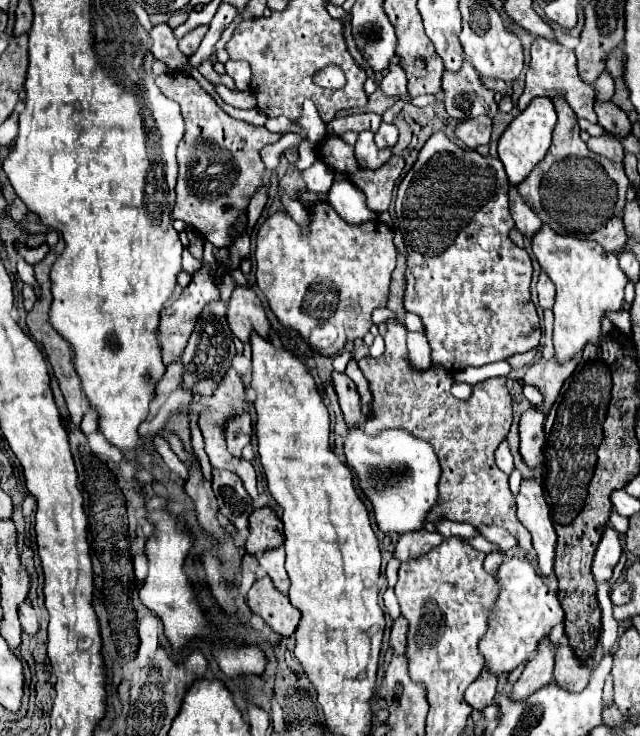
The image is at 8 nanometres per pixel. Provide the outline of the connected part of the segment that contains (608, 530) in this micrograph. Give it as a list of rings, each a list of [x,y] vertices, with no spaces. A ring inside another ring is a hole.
[[[605,526],[601,542],[599,542],[599,546],[595,550],[595,558],[593,558],[593,576],[597,582],[611,578],[613,566],[617,564],[619,556],[621,556],[619,534],[615,528]]]

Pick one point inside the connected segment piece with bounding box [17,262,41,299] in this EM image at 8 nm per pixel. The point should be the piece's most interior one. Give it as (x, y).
(25, 271)

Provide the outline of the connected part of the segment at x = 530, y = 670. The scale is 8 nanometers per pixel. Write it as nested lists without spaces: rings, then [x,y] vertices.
[[[543,638],[535,656],[527,662],[523,674],[511,686],[513,700],[525,700],[525,696],[531,696],[533,692],[537,692],[537,688],[543,688],[553,680],[553,652],[555,648],[551,646],[551,642]]]

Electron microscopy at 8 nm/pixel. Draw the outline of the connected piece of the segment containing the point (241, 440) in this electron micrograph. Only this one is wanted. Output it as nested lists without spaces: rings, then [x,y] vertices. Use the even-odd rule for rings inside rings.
[[[249,414],[233,416],[233,420],[225,422],[225,442],[231,456],[241,456],[241,450],[251,442],[251,418]]]

